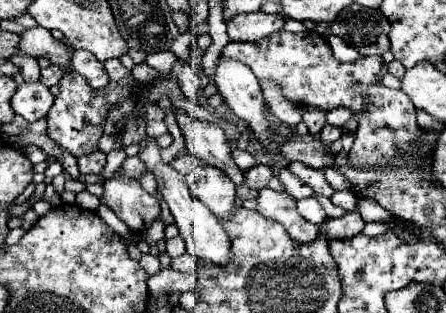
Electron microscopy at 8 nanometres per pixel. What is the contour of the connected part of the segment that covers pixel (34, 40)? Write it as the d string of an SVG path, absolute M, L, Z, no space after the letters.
M33 27L33 29L25 29L23 33L19 33L17 53L31 55L31 57L47 57L51 63L67 65L71 47L53 39L51 31L43 27Z

